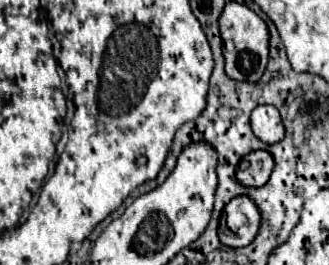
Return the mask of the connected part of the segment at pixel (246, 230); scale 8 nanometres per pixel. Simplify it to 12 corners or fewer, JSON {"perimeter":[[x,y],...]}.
{"perimeter":[[248,195],[226,207],[228,247],[246,247],[260,229],[260,209]]}

